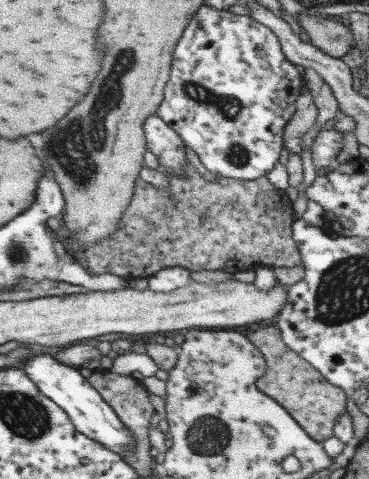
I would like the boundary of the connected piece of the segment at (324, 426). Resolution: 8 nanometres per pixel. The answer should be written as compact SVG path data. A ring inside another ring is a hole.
M275 324L249 333L252 342L266 354L270 372L262 380L262 388L270 392L270 396L281 401L286 408L304 426L314 440L323 442L333 436L333 428L346 410L346 392L338 385L332 384L313 364L302 358L289 344L286 344L281 329Z

